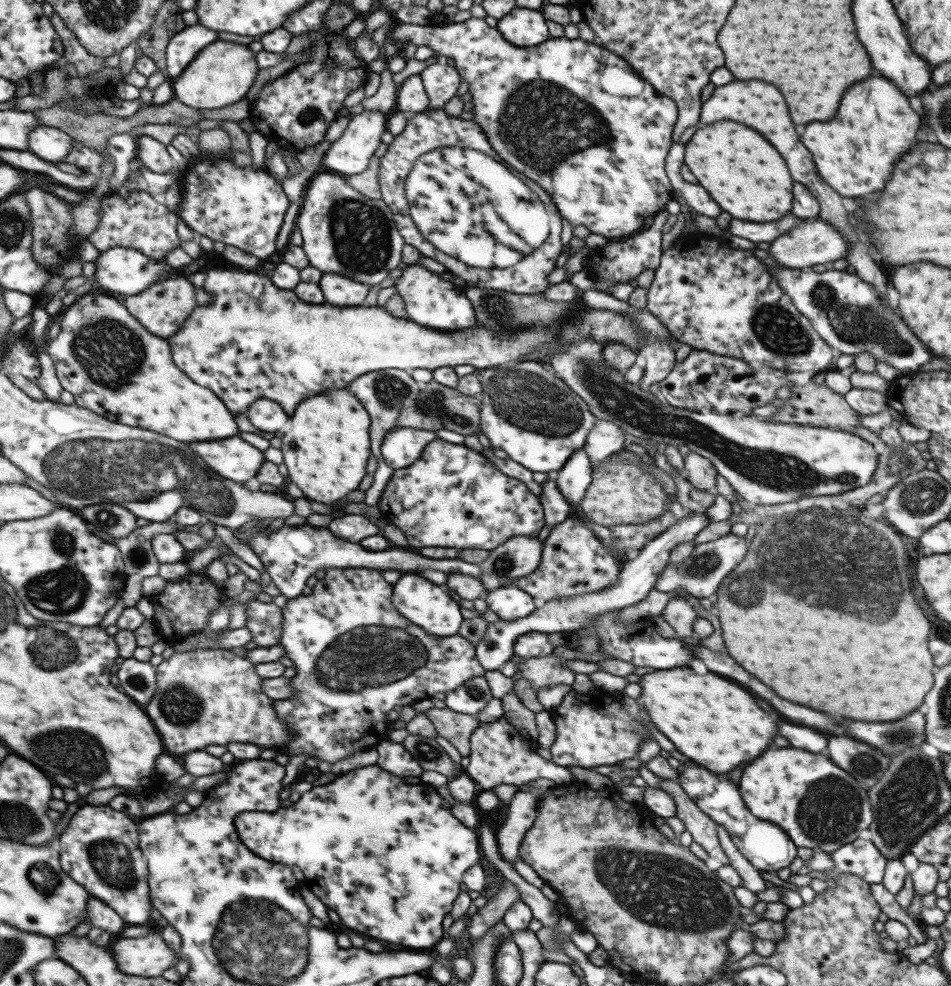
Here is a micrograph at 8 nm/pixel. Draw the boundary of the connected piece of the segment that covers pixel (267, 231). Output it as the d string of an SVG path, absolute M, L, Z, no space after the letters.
M220 156L191 160L180 180L182 199L176 208L179 220L196 235L240 248L262 260L276 251L275 237L280 229L287 197L279 181L262 169L241 167Z

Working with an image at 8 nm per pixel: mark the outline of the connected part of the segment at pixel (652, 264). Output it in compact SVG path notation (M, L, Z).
M661 210L653 215L653 222L647 222L645 227L629 237L609 239L601 249L589 249L586 257L586 266L583 268L589 272L594 282L595 291L610 294L610 288L618 282L635 281L643 270L655 270L662 253L660 240L665 228L667 211Z

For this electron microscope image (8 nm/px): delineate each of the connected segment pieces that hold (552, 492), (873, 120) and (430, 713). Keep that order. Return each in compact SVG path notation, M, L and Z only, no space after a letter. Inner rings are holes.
M556 471L547 473L547 479L540 484L541 493L538 496L544 512L544 526L549 530L559 522L564 522L569 514L569 504L556 485L556 473Z
M871 74L845 90L835 118L831 118L829 122L809 122L801 134L801 142L813 156L815 168L817 172L821 172L821 178L839 196L855 198L855 196L865 196L865 194L883 190L883 184L891 174L893 162L903 152L907 152L911 144L915 144L913 140L915 140L915 132L920 128L920 123L921 116L911 110L907 95L904 95L891 80L879 74Z
M433 706L424 710L423 713L431 721L436 734L450 742L461 757L470 753L468 740L479 723L475 716L459 714L447 707L439 709Z

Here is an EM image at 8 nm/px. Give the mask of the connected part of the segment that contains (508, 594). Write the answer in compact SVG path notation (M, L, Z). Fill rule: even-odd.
M509 585L509 588L497 588L485 594L483 598L490 610L501 620L517 620L531 614L538 603L529 594Z

